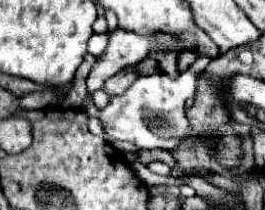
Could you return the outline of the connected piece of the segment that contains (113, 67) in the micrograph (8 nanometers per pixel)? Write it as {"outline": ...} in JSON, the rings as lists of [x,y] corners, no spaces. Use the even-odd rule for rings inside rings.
{"outline":[[[117,26],[109,34],[107,48],[97,56],[97,60],[91,68],[91,74],[86,80],[87,95],[92,97],[95,90],[99,90],[107,78],[111,78],[113,74],[121,72],[123,68],[135,66],[143,58],[147,58],[151,46],[169,44],[169,42],[173,42],[173,38],[169,38],[169,34],[141,36],[141,34],[133,34],[133,32]]]}

